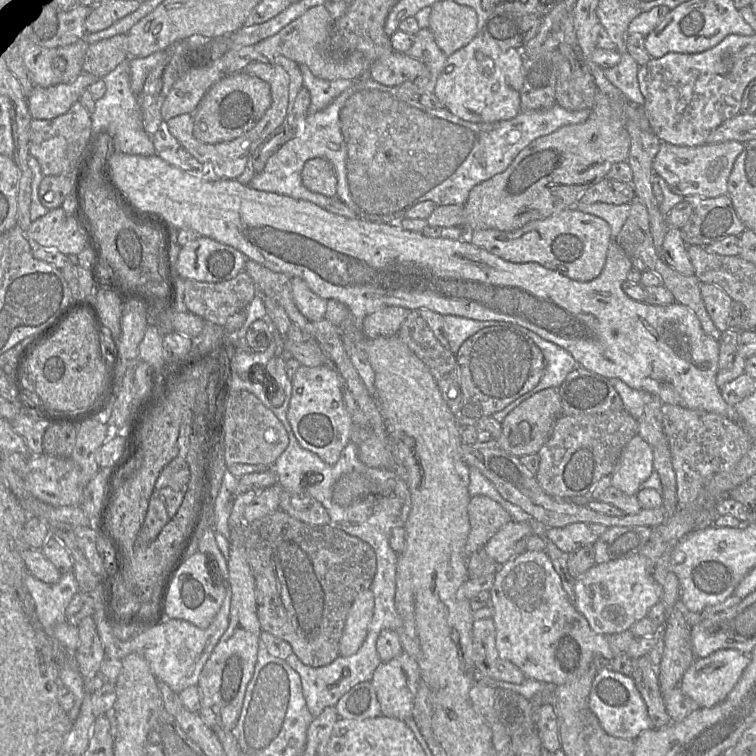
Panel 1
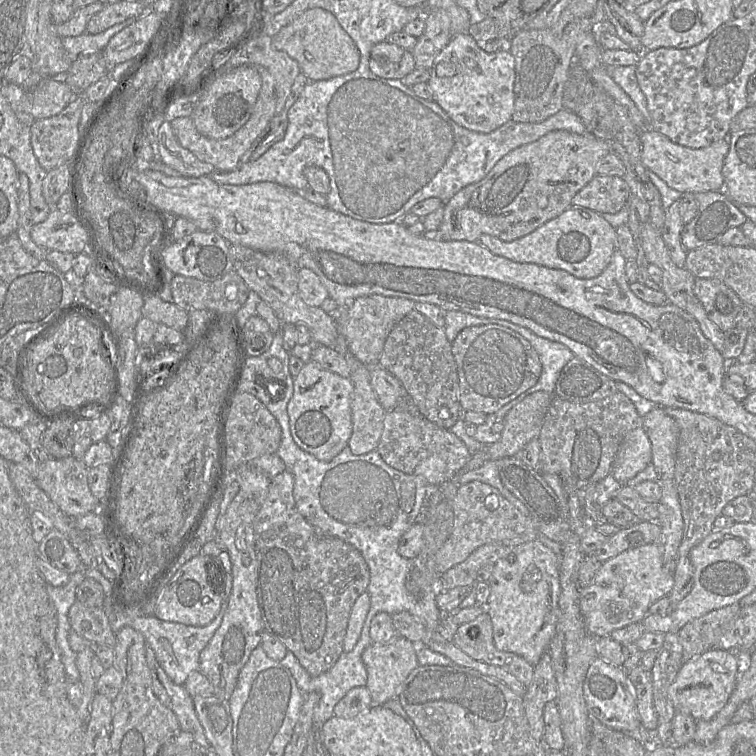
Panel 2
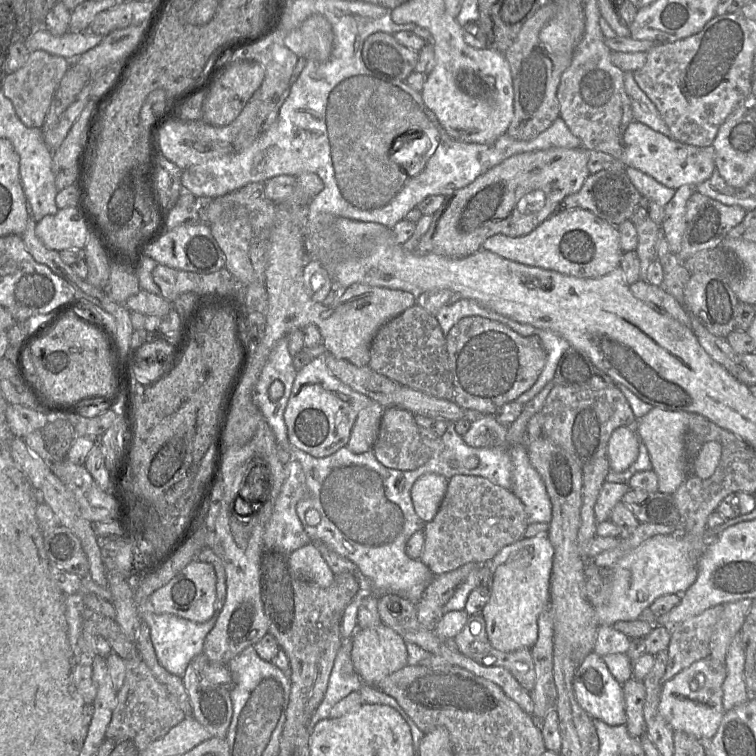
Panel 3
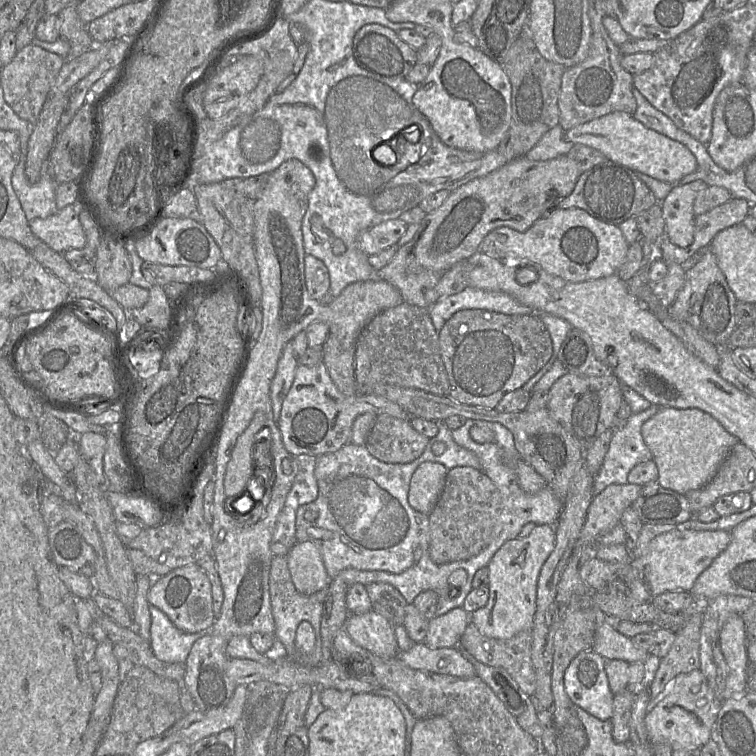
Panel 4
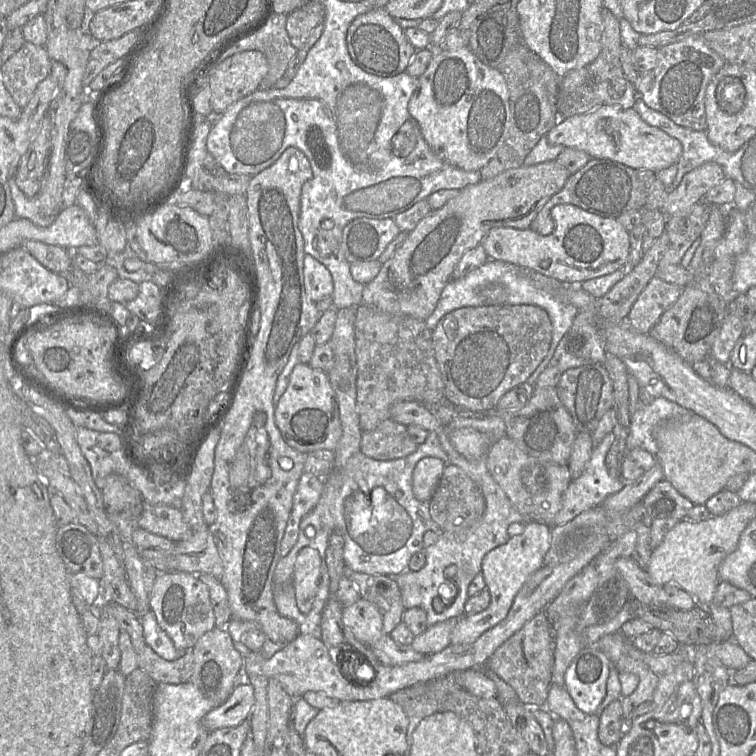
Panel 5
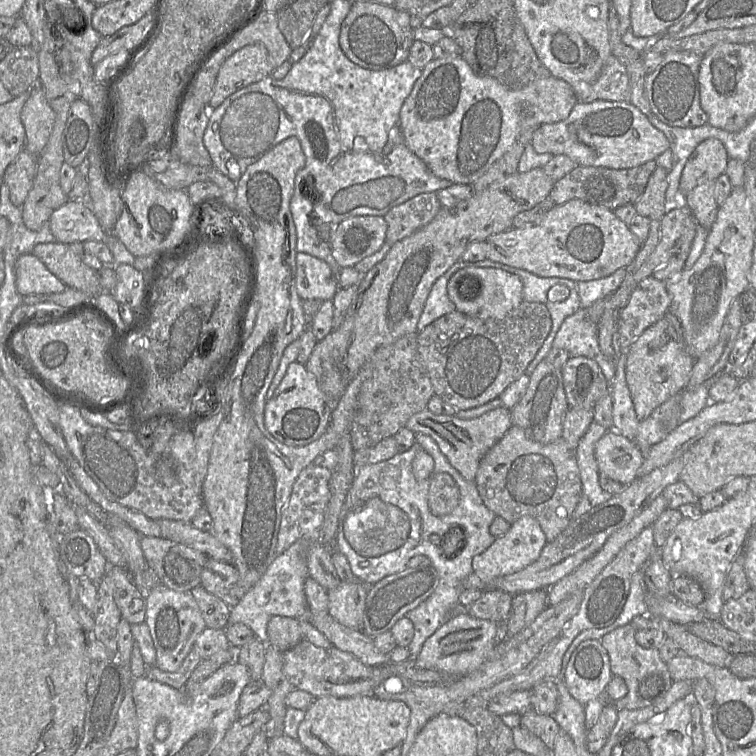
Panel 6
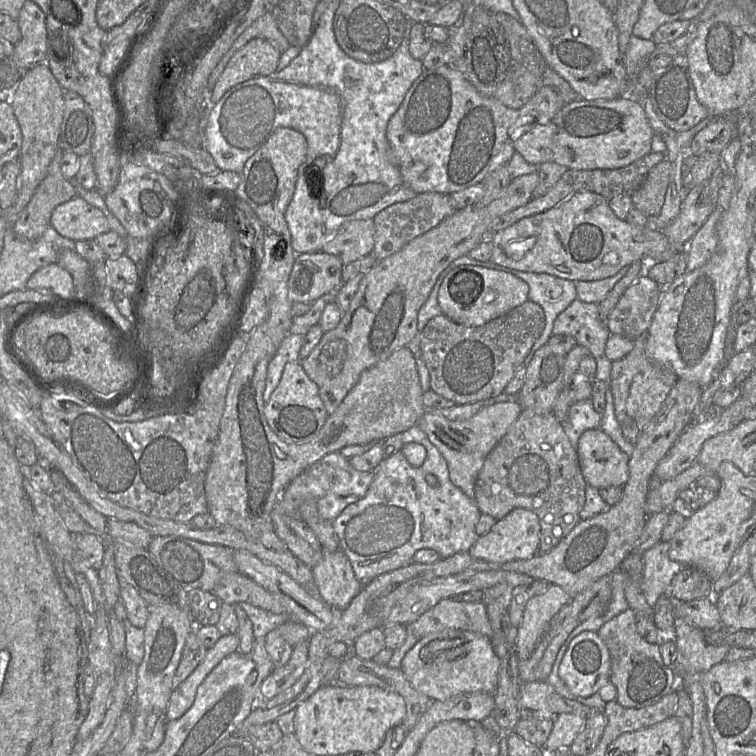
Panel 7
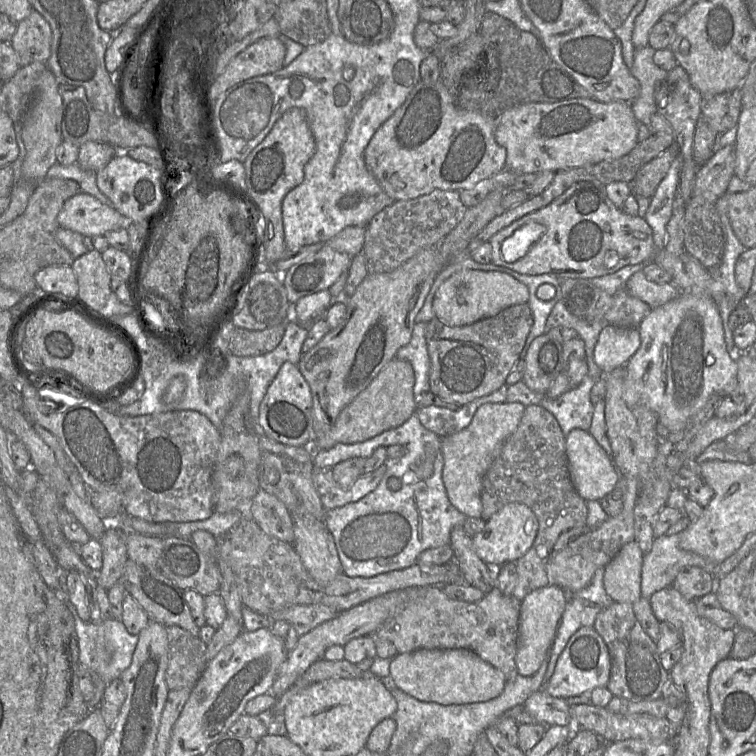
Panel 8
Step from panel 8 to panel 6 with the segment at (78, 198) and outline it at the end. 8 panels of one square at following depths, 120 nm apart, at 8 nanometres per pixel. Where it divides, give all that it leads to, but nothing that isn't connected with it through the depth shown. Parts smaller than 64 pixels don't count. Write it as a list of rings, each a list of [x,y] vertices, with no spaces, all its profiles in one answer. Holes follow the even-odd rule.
[[[68,200],[51,214],[49,226],[56,241],[63,244],[85,242],[88,240],[102,241],[104,237],[104,230],[101,228],[98,219],[91,210],[91,202],[90,207],[86,207],[82,203]]]

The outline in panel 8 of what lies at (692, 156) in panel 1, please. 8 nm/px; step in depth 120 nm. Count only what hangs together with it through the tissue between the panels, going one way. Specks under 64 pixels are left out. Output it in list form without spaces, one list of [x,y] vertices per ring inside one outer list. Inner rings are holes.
[[[572,98],[554,103],[531,102],[511,107],[496,118],[494,132],[496,142],[506,149],[506,169],[520,174],[545,170],[559,172],[620,158],[637,145],[637,134],[638,121],[629,102],[603,103],[593,98]]]

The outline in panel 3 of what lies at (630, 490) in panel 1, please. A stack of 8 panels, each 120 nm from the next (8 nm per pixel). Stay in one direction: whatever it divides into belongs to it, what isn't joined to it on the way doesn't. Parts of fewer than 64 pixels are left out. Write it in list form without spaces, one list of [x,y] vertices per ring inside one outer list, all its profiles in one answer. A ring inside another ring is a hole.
[[[621,426],[614,430],[607,451],[610,469],[626,471],[638,457],[639,442],[640,438],[633,427]]]

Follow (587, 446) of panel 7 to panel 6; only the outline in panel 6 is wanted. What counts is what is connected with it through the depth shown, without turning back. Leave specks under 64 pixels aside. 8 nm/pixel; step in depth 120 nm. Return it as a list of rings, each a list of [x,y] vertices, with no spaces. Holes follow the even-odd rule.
[[[611,429],[595,444],[595,458],[599,475],[604,475],[626,486],[639,473],[644,455],[638,445]]]

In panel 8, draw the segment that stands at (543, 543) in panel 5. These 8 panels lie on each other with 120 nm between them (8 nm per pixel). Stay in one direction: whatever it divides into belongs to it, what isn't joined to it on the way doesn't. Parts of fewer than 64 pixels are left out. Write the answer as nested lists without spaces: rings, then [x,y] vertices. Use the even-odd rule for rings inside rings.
[[[506,504],[486,521],[485,528],[472,537],[476,554],[488,565],[498,567],[507,562],[515,562],[531,548],[538,531],[538,520],[525,504]],[[466,648],[417,649],[398,653],[391,659],[389,671],[390,677],[403,692],[418,700],[442,705],[491,700],[502,693],[506,682],[502,671]]]

